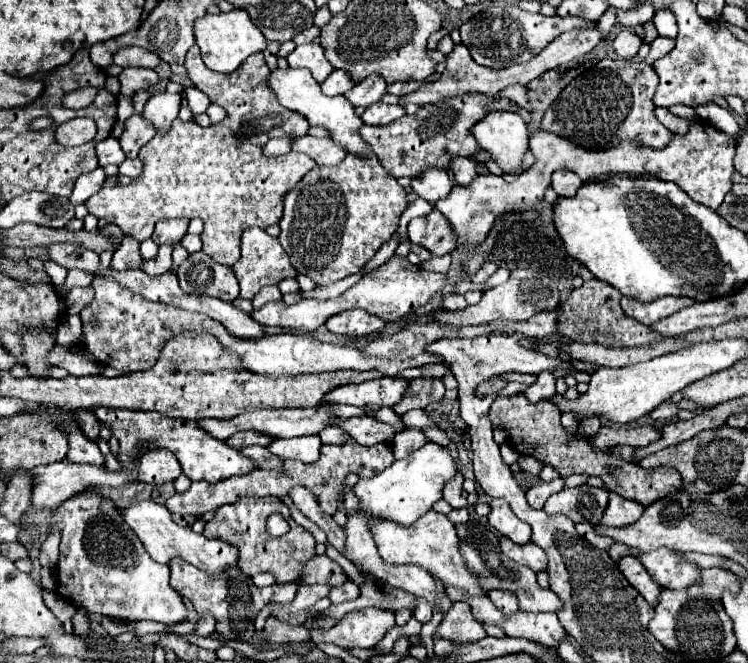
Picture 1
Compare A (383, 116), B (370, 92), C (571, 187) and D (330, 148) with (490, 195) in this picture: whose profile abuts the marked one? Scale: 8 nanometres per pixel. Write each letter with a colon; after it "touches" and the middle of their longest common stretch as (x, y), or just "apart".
A: apart
B: apart
C: touches (568, 170)
D: apart

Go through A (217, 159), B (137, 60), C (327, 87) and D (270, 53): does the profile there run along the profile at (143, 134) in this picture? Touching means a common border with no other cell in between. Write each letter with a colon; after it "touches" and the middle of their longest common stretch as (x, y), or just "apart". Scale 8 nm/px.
A: touches (146, 143)
B: apart
C: apart
D: apart

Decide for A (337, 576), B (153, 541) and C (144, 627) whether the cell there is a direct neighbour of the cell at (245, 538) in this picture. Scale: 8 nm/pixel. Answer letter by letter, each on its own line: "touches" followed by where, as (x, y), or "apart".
A: touches (301, 566)
B: touches (224, 542)
C: apart

